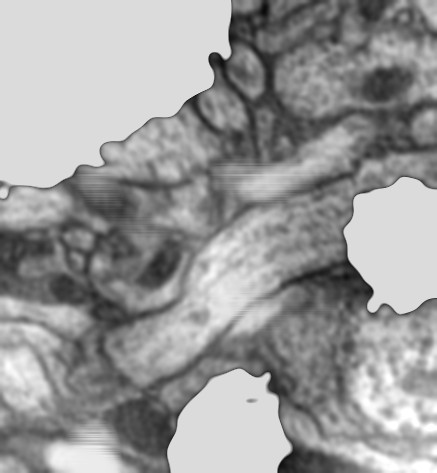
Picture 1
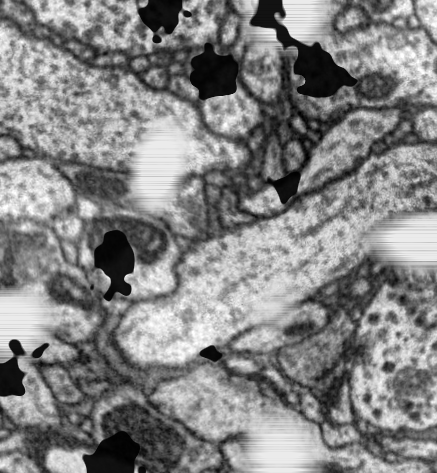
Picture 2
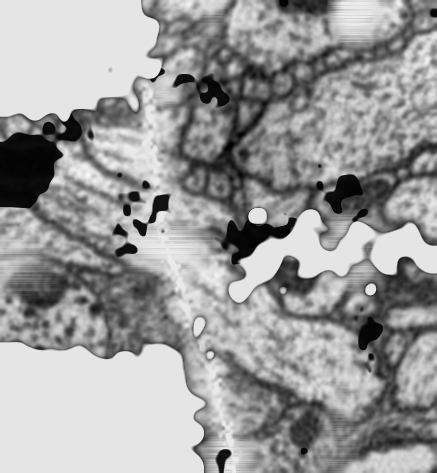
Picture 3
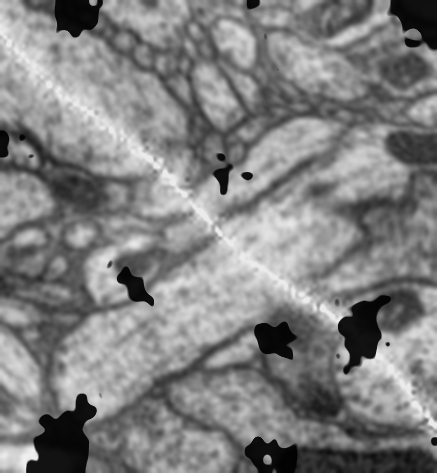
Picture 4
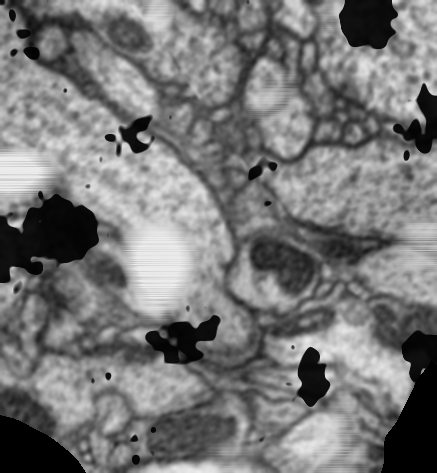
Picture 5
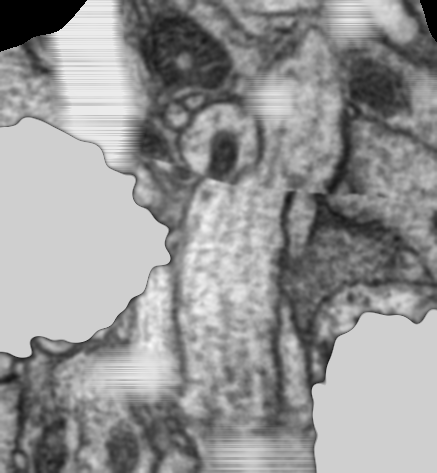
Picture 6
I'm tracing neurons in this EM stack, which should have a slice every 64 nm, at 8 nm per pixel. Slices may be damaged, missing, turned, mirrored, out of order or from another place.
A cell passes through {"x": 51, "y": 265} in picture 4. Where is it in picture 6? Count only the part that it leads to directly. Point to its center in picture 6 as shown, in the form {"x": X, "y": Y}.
{"x": 196, "y": 102}

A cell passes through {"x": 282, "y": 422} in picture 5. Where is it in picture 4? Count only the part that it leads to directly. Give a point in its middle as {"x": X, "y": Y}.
{"x": 31, "y": 336}

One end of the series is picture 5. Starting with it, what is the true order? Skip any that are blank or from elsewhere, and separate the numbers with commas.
5, 2, 1, 6, 3, 4

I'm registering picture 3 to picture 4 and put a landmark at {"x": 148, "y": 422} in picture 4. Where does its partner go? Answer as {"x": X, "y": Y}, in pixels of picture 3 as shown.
{"x": 305, "y": 429}

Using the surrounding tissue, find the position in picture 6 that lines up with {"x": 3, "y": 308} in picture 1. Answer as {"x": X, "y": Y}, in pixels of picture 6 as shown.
{"x": 213, "y": 17}

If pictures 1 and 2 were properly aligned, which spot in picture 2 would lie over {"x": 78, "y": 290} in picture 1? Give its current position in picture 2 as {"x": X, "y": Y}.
{"x": 72, "y": 287}

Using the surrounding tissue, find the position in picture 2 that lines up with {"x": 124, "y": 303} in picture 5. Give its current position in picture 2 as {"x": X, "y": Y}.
{"x": 277, "y": 349}

